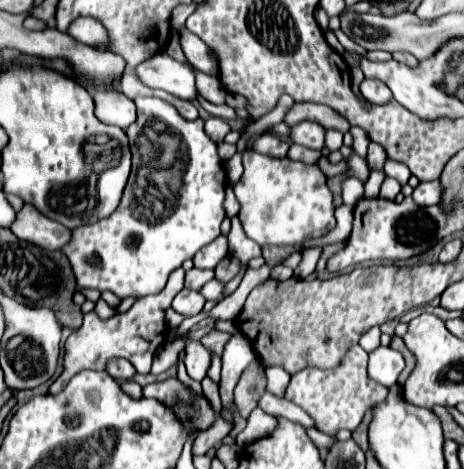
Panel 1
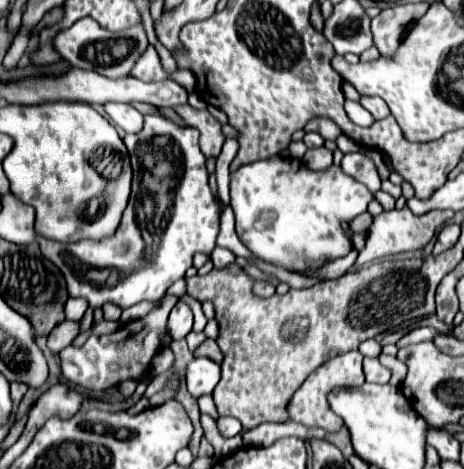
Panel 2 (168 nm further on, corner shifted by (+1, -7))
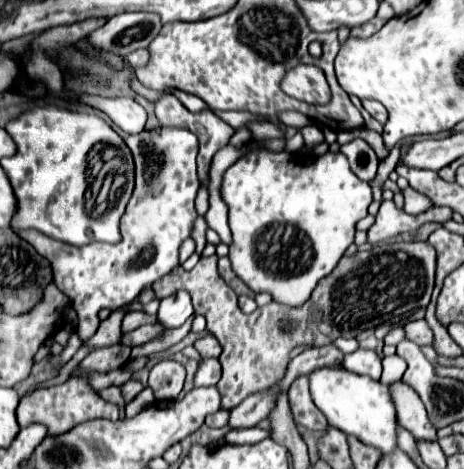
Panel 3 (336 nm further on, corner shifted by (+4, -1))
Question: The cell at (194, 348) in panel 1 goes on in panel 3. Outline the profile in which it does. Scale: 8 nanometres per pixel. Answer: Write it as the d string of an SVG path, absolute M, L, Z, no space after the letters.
M204 359L202 365L198 367L194 385L208 387L208 385L216 385L218 381L220 381L220 361L218 359Z

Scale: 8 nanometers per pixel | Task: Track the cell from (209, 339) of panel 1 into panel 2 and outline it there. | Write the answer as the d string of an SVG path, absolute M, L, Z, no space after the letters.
M205 339L197 349L195 349L195 357L209 357L215 363L223 361L223 353L219 349L219 345L213 339Z

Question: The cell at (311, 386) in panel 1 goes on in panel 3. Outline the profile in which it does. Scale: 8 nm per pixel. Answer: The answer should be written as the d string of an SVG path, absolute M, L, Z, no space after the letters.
M300 377L292 383L288 391L292 417L298 425L308 427L310 431L324 431L328 427L326 417L320 413L320 409L312 403L308 393L308 377Z

